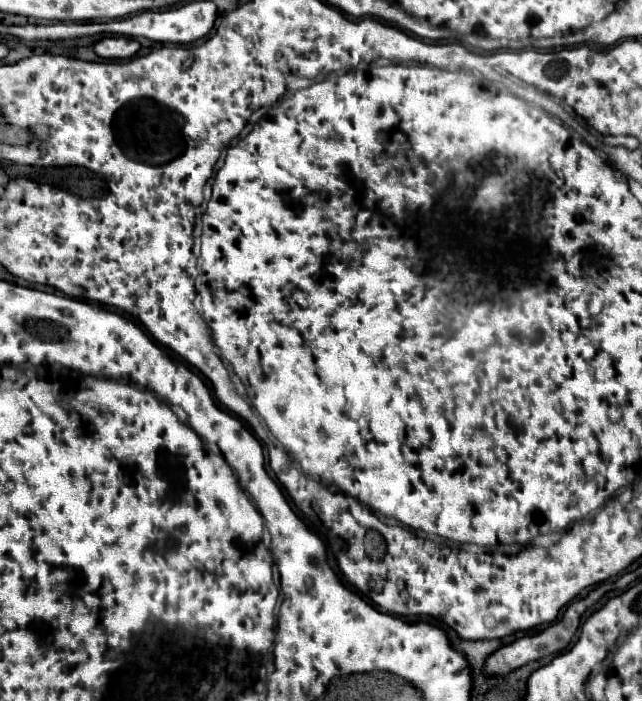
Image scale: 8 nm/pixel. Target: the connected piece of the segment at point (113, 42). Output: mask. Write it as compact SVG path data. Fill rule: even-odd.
M103 37L93 45L93 51L103 59L127 59L139 51L139 43L131 37Z

